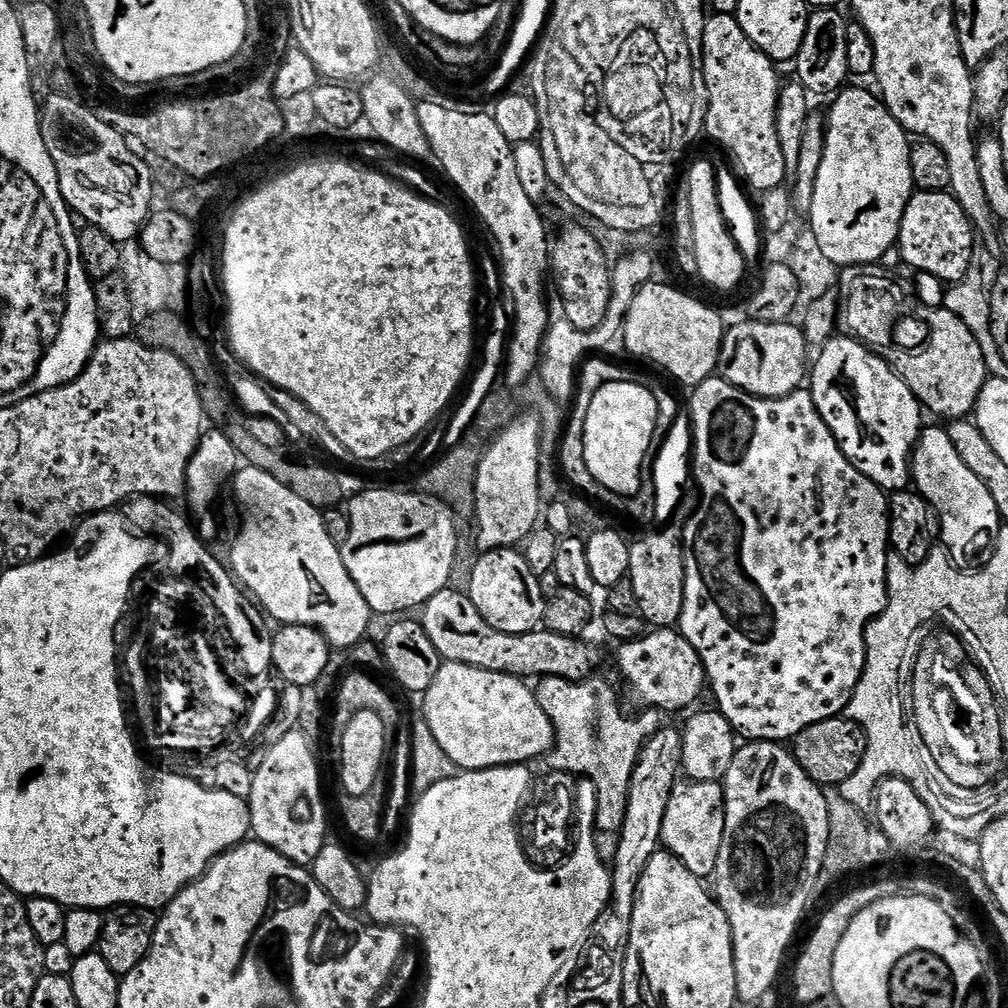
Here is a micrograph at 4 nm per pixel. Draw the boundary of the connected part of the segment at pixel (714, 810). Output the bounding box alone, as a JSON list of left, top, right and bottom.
[661,780,725,880]

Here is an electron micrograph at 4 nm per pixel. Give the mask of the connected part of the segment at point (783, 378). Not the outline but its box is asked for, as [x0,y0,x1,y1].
[718,318,810,400]

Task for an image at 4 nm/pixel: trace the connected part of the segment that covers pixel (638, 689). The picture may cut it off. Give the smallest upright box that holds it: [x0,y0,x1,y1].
[616,628,706,713]

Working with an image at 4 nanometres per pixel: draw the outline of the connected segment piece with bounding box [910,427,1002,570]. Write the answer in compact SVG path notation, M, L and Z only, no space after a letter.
M925 427L921 431L920 439L912 453L910 461L910 480L915 491L919 492L932 506L932 511L938 517L938 536L943 547L948 549L948 557L953 564L961 570L975 570L985 568L990 562L993 552L996 550L996 541L1000 539L1000 525L1002 519L990 490L983 484L981 478L962 460L955 443L948 437L947 431L941 428Z

